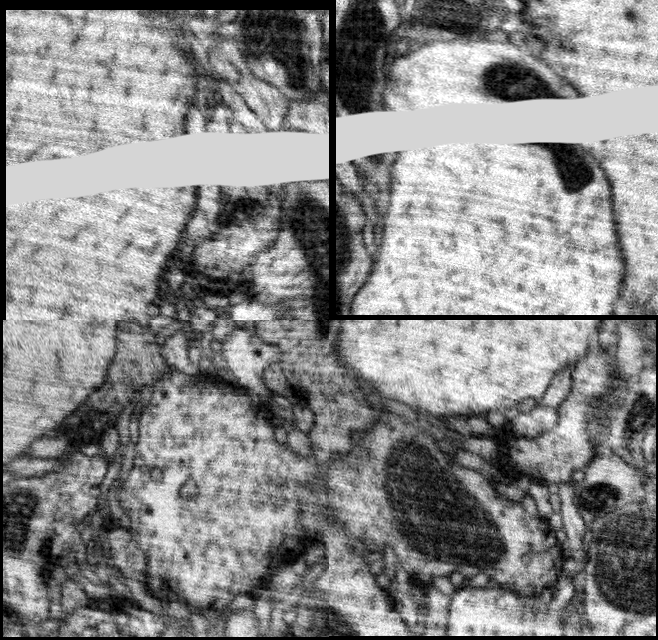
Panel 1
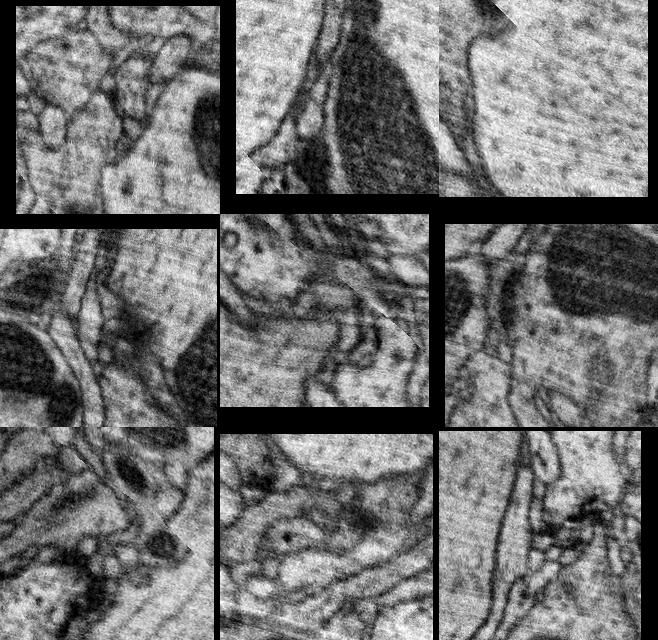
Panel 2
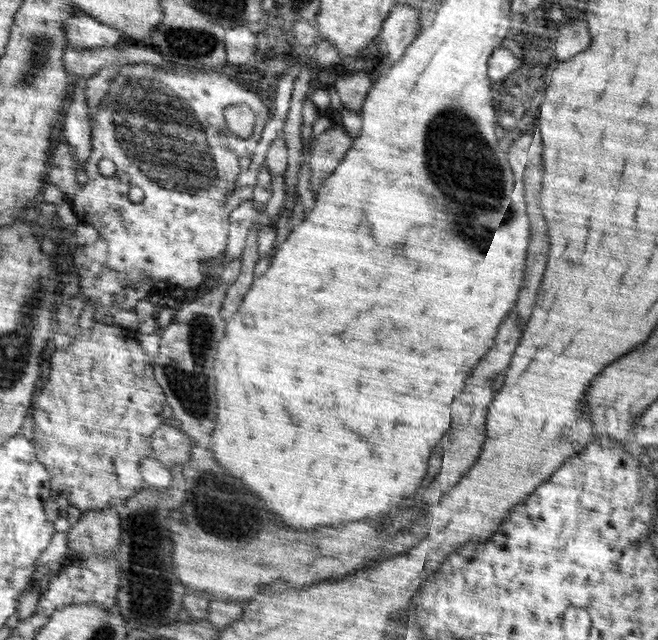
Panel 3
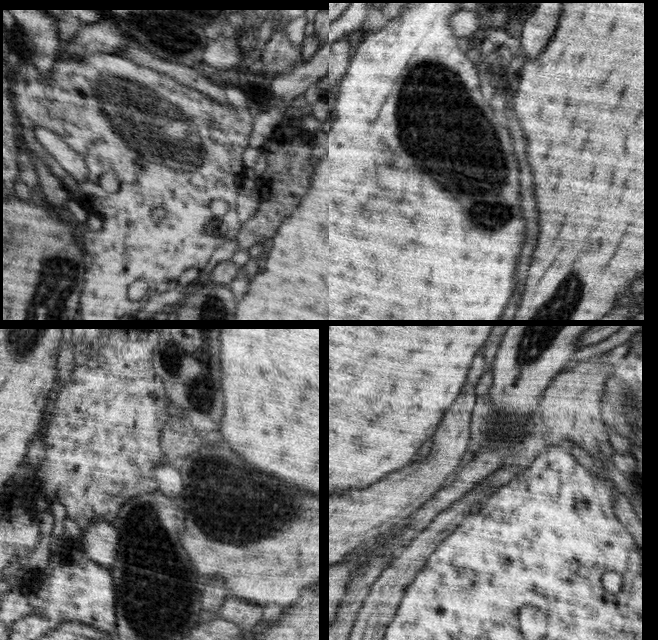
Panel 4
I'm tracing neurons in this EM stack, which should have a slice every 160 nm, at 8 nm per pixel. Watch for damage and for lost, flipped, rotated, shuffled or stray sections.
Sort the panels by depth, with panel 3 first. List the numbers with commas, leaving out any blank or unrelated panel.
3, 4, 2, 1

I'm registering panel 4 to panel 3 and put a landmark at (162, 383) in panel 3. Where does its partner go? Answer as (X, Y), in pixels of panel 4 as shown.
(158, 369)

